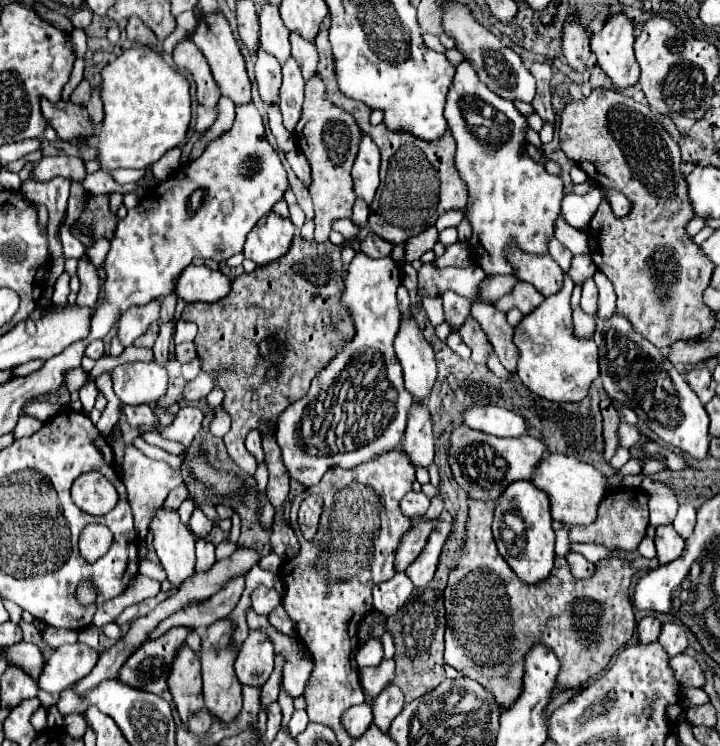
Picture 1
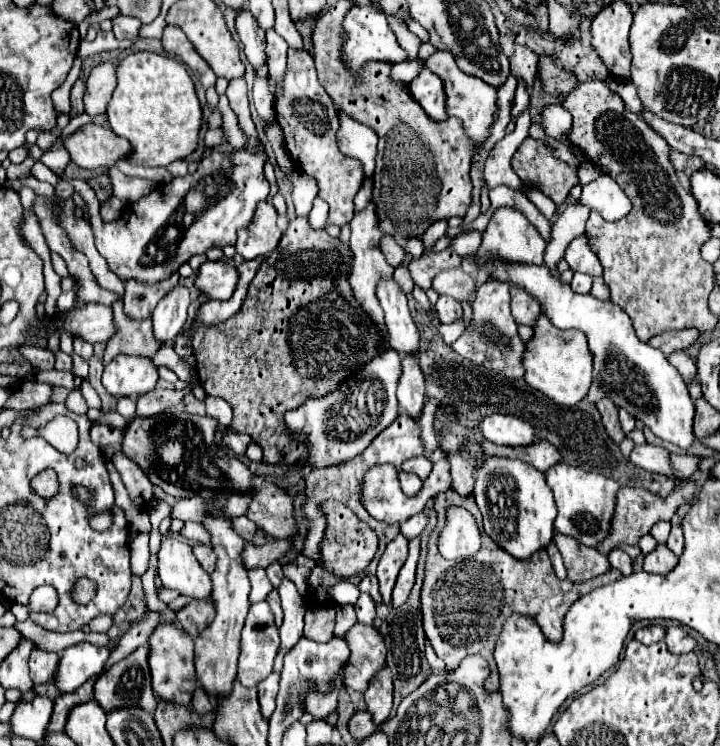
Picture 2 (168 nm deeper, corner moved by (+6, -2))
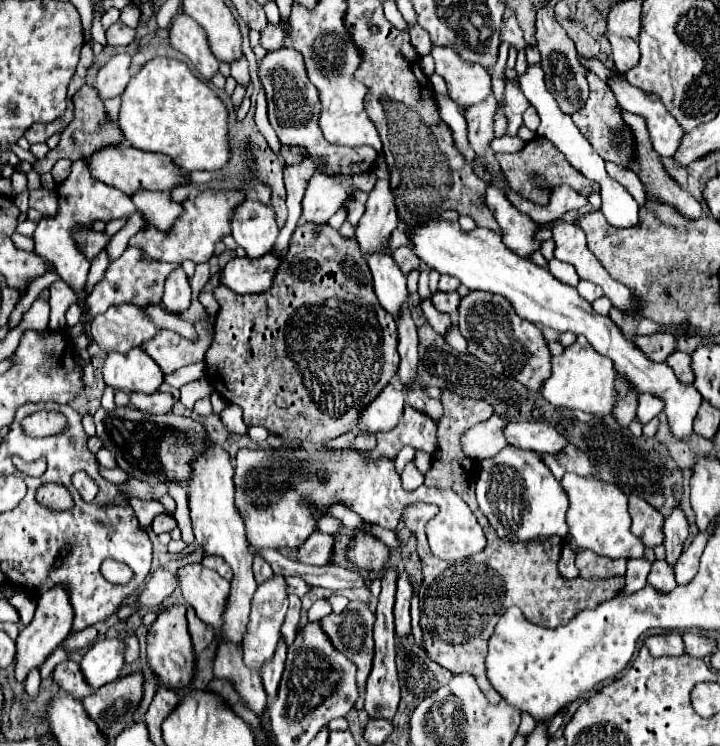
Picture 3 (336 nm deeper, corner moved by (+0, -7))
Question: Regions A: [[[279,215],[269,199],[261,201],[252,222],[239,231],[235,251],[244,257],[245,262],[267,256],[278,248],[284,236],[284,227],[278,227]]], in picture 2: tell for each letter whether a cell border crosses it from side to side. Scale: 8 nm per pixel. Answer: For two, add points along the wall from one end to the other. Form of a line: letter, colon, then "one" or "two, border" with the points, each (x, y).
A: one

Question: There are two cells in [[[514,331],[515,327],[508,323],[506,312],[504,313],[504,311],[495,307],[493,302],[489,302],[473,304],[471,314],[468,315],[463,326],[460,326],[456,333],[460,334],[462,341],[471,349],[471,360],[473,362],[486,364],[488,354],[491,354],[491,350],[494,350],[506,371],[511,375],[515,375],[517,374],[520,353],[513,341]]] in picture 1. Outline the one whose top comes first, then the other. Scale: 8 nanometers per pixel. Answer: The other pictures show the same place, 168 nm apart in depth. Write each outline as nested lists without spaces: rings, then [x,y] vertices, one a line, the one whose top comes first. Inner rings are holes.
[[[493,302],[475,303],[471,307],[471,315],[480,323],[506,371],[511,375],[517,374],[520,353],[513,341],[515,327],[508,323],[506,312],[495,307]]]
[[[469,314],[456,333],[460,334],[462,341],[471,349],[471,360],[477,364],[486,364],[488,354],[491,354],[493,348],[476,318]]]

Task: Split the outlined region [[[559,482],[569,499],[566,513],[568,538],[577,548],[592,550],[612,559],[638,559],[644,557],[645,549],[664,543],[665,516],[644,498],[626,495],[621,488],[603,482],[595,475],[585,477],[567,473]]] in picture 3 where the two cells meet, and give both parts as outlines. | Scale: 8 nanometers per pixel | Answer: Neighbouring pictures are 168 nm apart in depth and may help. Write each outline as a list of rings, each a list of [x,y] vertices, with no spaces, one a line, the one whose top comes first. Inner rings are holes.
[[[567,473],[559,482],[569,499],[566,513],[568,538],[571,538],[577,548],[592,550],[596,554],[612,559],[644,557],[644,543],[631,531],[631,517],[627,505],[629,495],[595,475],[585,477]]]
[[[629,495],[627,505],[631,517],[631,531],[644,543],[645,549],[663,544],[665,516],[644,498],[635,495]]]

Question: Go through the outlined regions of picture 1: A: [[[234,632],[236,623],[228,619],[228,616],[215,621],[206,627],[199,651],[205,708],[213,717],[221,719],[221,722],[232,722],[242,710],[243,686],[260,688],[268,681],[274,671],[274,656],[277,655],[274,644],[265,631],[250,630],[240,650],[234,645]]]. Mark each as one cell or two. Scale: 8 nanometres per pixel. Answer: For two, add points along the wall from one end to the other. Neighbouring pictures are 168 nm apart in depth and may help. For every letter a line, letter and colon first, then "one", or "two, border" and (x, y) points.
A: two, border (239, 650), (233, 666), (237, 680), (243, 685)

